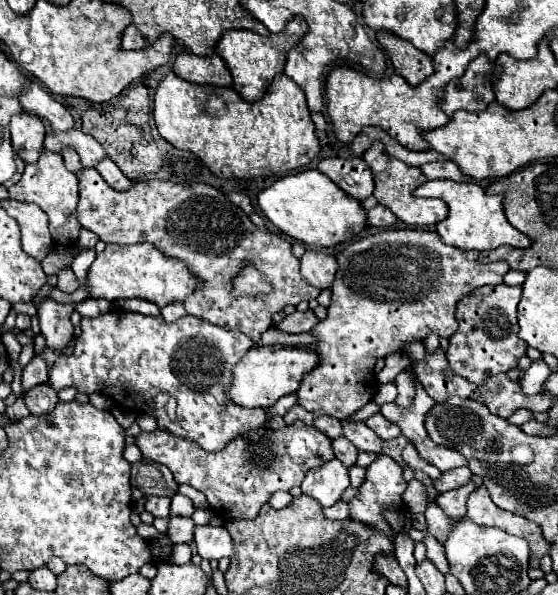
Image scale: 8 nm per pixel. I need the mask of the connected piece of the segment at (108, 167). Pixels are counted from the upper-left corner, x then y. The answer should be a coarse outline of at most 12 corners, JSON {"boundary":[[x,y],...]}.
{"boundary":[[108,157],[96,165],[112,189],[128,191],[132,181]]}

